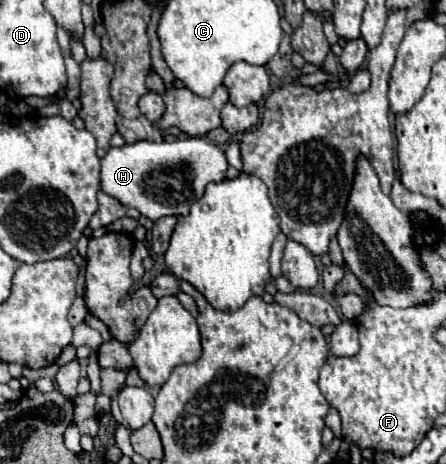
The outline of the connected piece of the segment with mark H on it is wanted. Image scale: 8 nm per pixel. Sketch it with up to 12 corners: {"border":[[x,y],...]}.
{"border":[[205,137],[137,141],[101,159],[101,191],[157,221],[189,201],[157,201],[147,177],[183,169],[195,199],[229,163]]}

